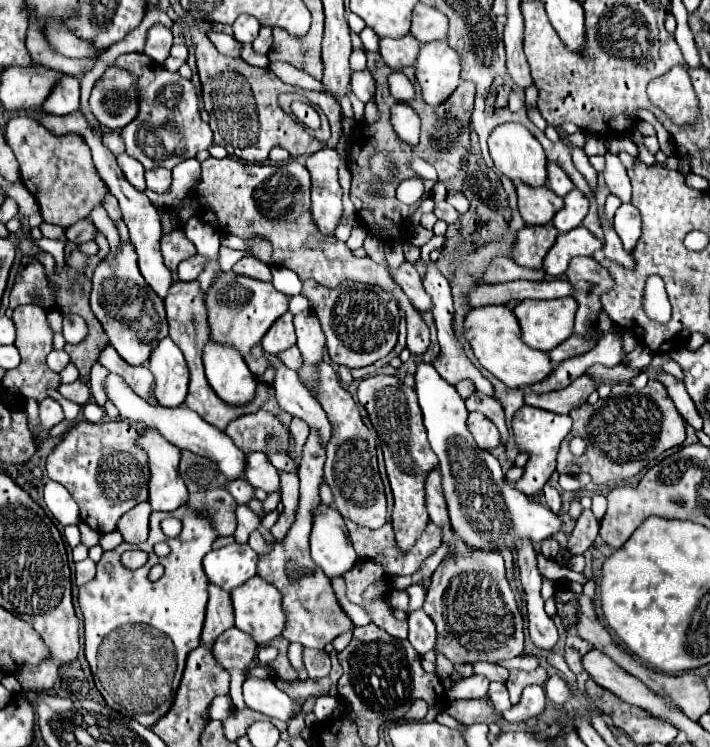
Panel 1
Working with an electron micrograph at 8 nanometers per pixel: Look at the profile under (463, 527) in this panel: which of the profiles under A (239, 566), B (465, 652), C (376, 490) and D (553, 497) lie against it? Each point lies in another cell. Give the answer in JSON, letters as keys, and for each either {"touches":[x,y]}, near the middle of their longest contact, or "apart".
{"A":"apart","B":{"touches":[450,522]},"C":"apart","D":{"touches":[549,508]}}

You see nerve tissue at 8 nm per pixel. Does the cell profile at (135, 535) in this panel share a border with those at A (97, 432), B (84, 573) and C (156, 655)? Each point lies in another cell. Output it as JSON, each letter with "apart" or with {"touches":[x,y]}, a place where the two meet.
{"A":{"touches":[127,511]},"B":"apart","C":{"touches":[147,535]}}

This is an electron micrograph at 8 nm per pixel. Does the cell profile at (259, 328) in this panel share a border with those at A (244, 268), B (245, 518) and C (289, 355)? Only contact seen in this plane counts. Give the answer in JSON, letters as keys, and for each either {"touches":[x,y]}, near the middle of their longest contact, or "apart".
{"A":{"touches":[249,277]},"B":"apart","C":"apart"}

